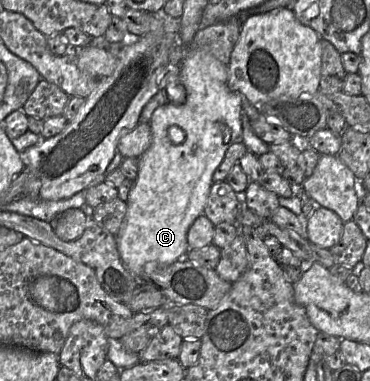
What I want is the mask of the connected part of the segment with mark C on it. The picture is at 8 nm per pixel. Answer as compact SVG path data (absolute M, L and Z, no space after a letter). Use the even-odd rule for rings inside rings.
M193 50L181 62L179 81L185 89L185 101L182 104L168 102L154 111L149 122L151 145L139 157L139 173L116 236L118 251L126 269L139 280L147 280L147 276L161 266L186 257L189 251L187 233L196 218L203 214L213 184L212 176L227 149L243 141L242 96L229 87L228 65L207 51Z

